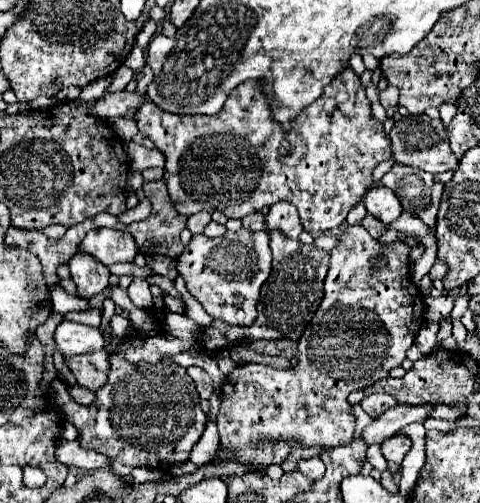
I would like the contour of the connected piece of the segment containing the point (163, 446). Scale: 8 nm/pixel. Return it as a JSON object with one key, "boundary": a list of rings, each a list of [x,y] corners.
{"boundary":[[[110,357],[108,383],[96,393],[96,399],[90,407],[78,405],[60,379],[54,379],[50,387],[50,393],[52,397],[56,397],[56,401],[60,401],[66,419],[82,429],[80,445],[84,449],[94,449],[108,455],[112,459],[112,469],[124,479],[130,479],[134,467],[170,471],[170,467],[188,461],[192,447],[198,443],[206,427],[206,413],[200,409],[198,391],[186,369],[170,369],[164,363],[144,365],[144,369],[140,367],[142,365],[128,365],[122,357]]]}

